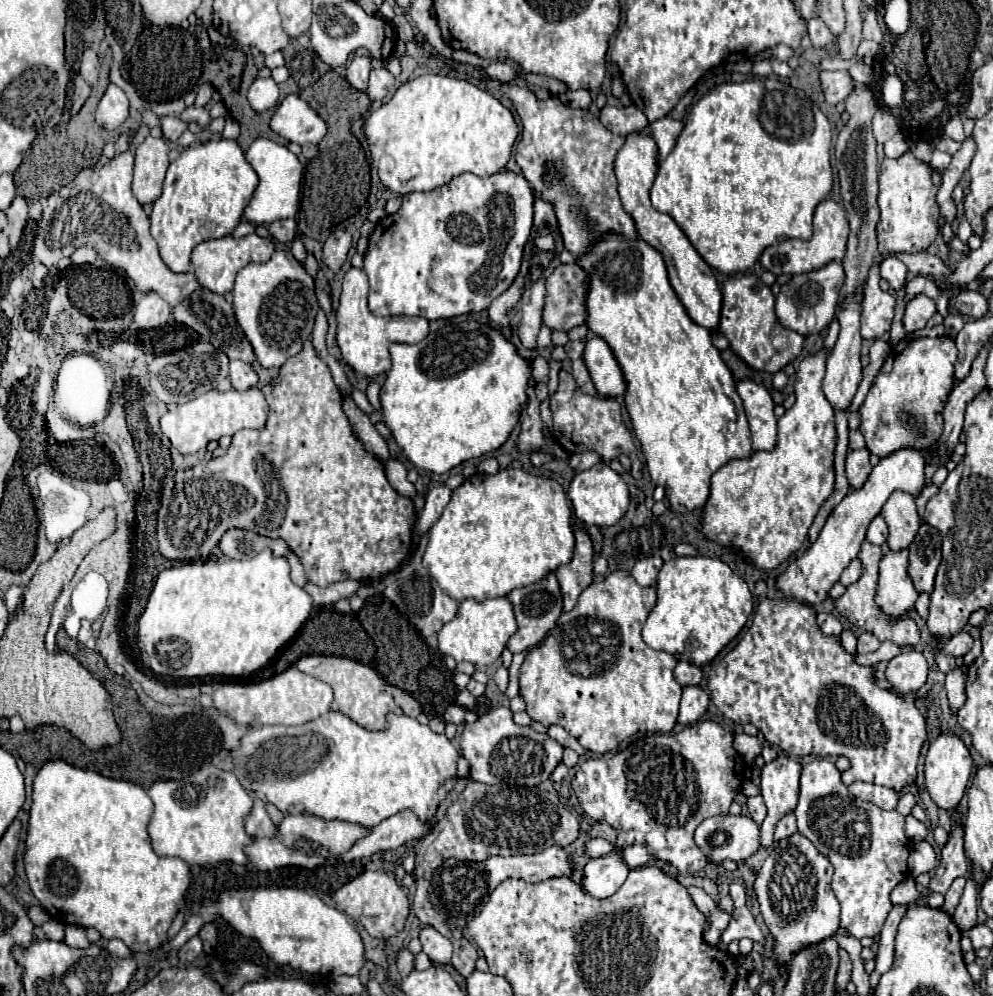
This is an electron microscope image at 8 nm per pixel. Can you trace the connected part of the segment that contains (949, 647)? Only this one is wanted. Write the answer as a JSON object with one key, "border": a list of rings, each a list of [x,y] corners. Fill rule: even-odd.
{"border":[[[960,631],[960,633],[956,633],[954,637],[950,637],[950,639],[944,643],[942,651],[944,651],[946,655],[952,655],[952,657],[964,657],[964,655],[972,649],[972,643],[974,643],[972,635],[966,633],[966,631]]]}

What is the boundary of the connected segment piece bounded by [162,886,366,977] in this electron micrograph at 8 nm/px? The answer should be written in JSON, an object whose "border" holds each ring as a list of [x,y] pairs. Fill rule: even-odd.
{"border":[[[310,887],[242,888],[220,892],[216,900],[206,900],[200,915],[192,915],[178,935],[162,943],[164,951],[180,949],[200,927],[216,917],[226,919],[238,933],[256,939],[266,955],[276,963],[290,965],[306,973],[322,975],[358,975],[364,965],[364,943],[354,923],[338,911],[328,907],[321,899],[322,893]]]}

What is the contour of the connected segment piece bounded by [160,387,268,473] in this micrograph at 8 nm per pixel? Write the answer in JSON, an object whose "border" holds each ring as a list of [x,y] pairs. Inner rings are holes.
{"border":[[[250,387],[248,391],[242,391],[242,393],[238,393],[236,389],[230,389],[226,393],[210,391],[210,393],[204,393],[202,397],[196,397],[194,401],[188,401],[184,405],[170,409],[160,419],[160,425],[162,425],[162,433],[170,439],[170,453],[175,473],[192,469],[194,465],[206,463],[210,459],[218,459],[207,450],[210,441],[218,441],[224,435],[234,435],[236,431],[246,427],[262,429],[266,423],[266,417],[268,417],[268,403],[258,387]],[[188,453],[194,454],[184,456]]]}

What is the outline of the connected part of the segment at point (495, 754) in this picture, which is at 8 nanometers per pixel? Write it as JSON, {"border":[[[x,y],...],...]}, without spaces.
{"border":[[[510,707],[490,709],[474,723],[466,723],[460,739],[462,757],[470,763],[470,777],[486,785],[526,785],[534,787],[546,781],[562,761],[562,745],[546,733],[536,733],[532,727],[520,727],[512,719]]]}

